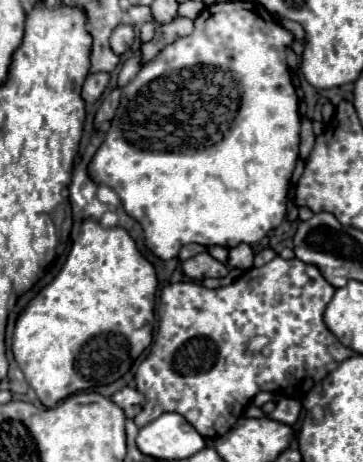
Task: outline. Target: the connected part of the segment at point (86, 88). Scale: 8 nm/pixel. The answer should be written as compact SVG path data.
M91 73L91 75L87 75L87 79L83 83L83 91L81 91L83 101L85 103L95 103L103 95L107 85L109 85L109 73Z

